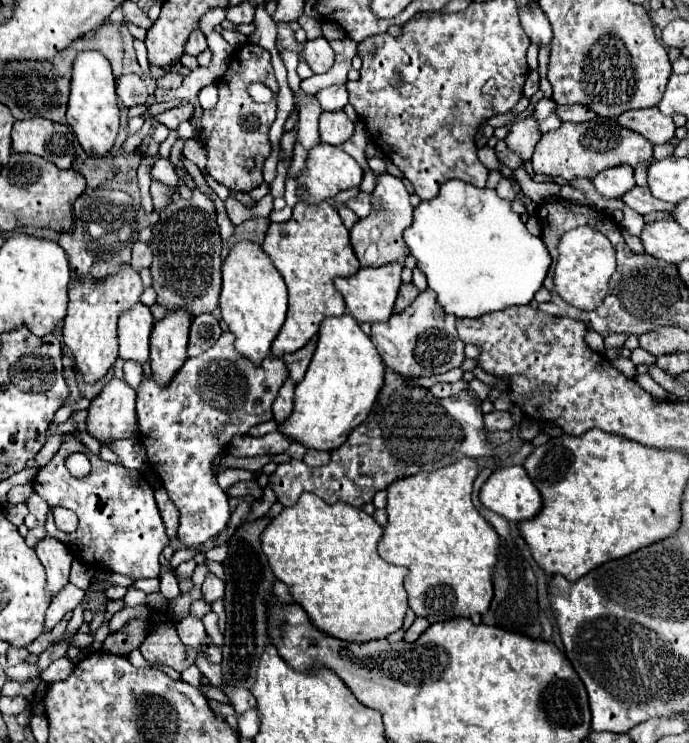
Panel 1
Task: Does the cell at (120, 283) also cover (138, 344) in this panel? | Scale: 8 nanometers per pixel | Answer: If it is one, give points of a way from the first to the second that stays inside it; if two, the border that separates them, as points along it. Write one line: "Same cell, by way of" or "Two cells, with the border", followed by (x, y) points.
Two cells, with the border (119, 357), (119, 316), (123, 314), (124, 311), (131, 309), (133, 306), (135, 306), (136, 303), (140, 302)

